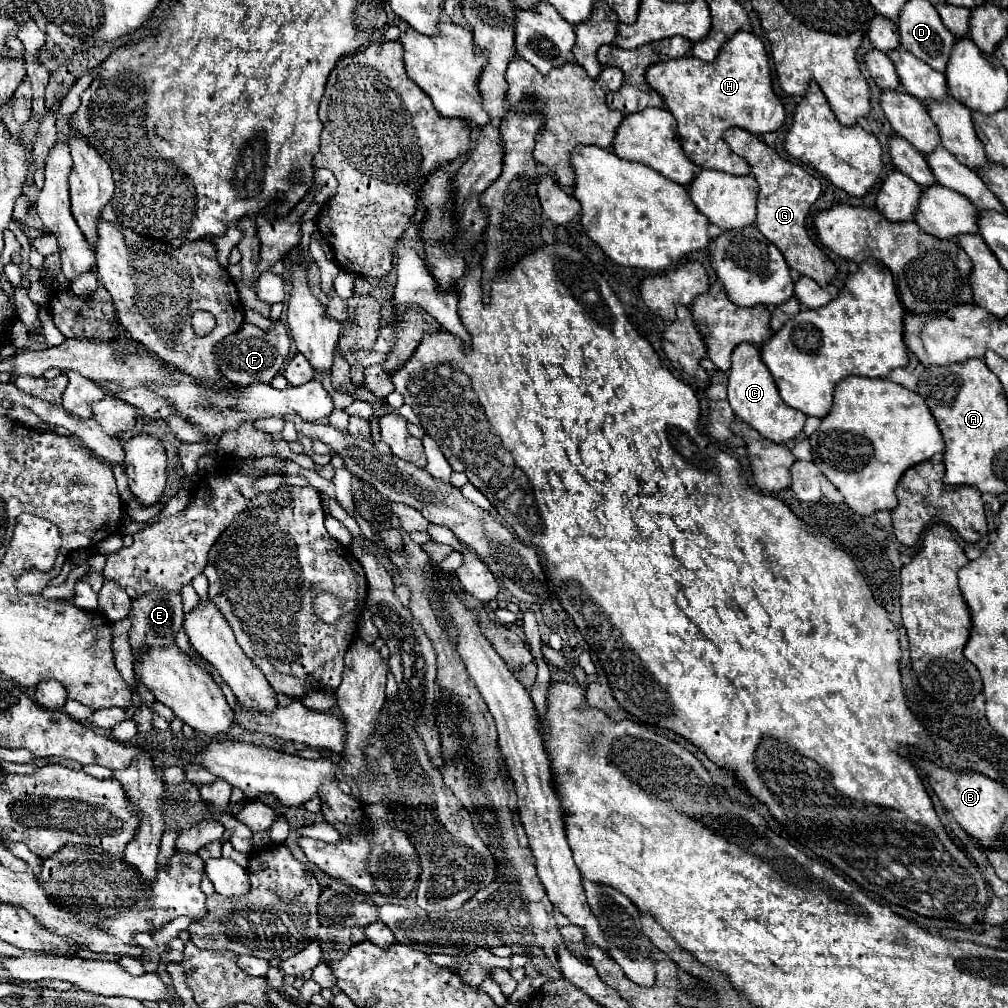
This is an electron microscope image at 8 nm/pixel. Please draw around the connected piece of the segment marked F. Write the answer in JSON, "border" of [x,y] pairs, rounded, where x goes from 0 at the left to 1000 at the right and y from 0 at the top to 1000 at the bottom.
{"border":[[[271,319],[267,327],[259,327],[257,323],[251,321],[241,321],[237,329],[225,333],[221,339],[213,343],[213,353],[215,353],[217,367],[227,379],[243,381],[243,383],[253,379],[267,381],[271,373],[277,371],[283,353],[287,351],[287,343],[289,343],[287,327],[279,319]]]}

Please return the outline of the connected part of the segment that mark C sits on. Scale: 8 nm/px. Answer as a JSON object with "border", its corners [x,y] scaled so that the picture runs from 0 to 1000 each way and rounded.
{"border":[[[733,341],[725,351],[721,395],[723,395],[723,401],[731,415],[741,419],[757,435],[761,435],[769,440],[777,440],[777,438],[791,435],[801,417],[801,413],[797,409],[791,409],[791,407],[779,403],[779,399],[773,395],[773,387],[769,387],[769,377],[765,375],[765,369],[757,361],[753,345],[747,341]]]}

